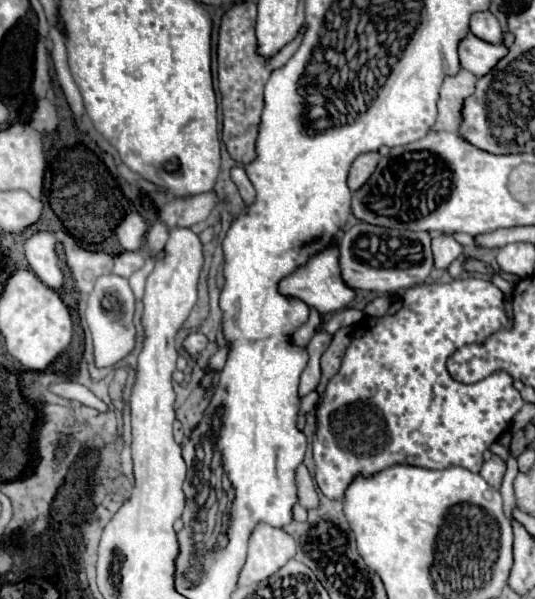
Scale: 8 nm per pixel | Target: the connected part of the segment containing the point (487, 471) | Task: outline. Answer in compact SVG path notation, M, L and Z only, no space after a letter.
M493 456L489 462L483 464L481 472L479 472L491 486L499 488L501 486L501 480L503 480L503 474L505 474L505 462L499 458L499 456Z

